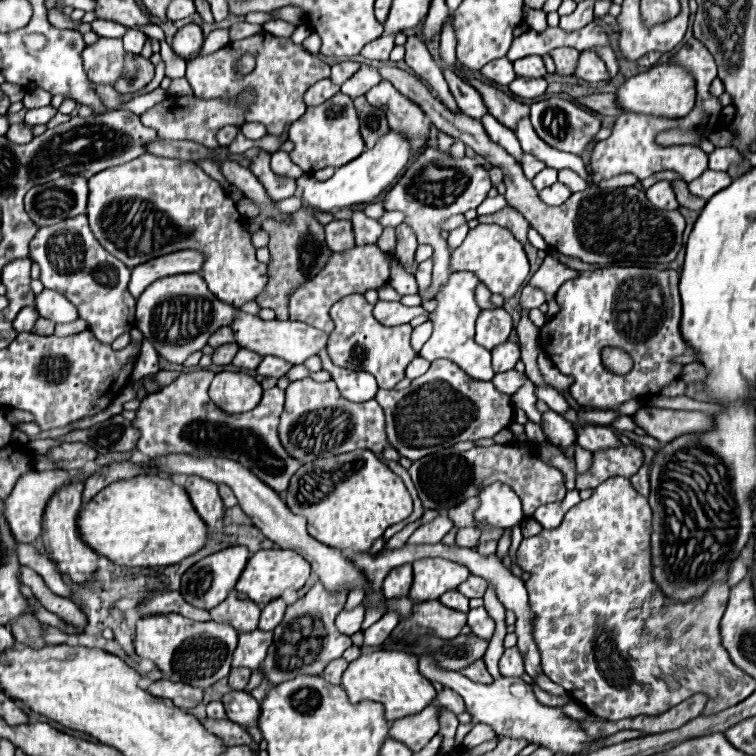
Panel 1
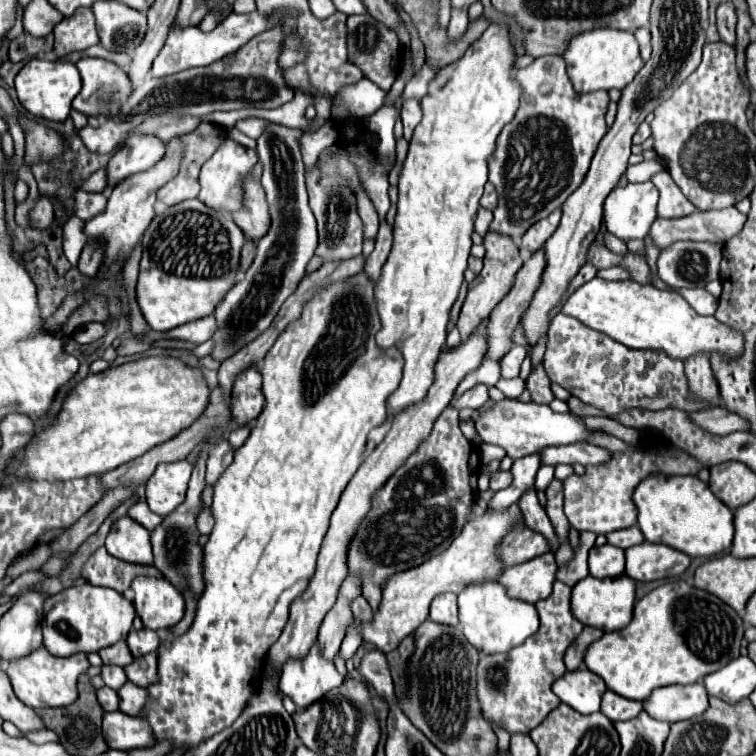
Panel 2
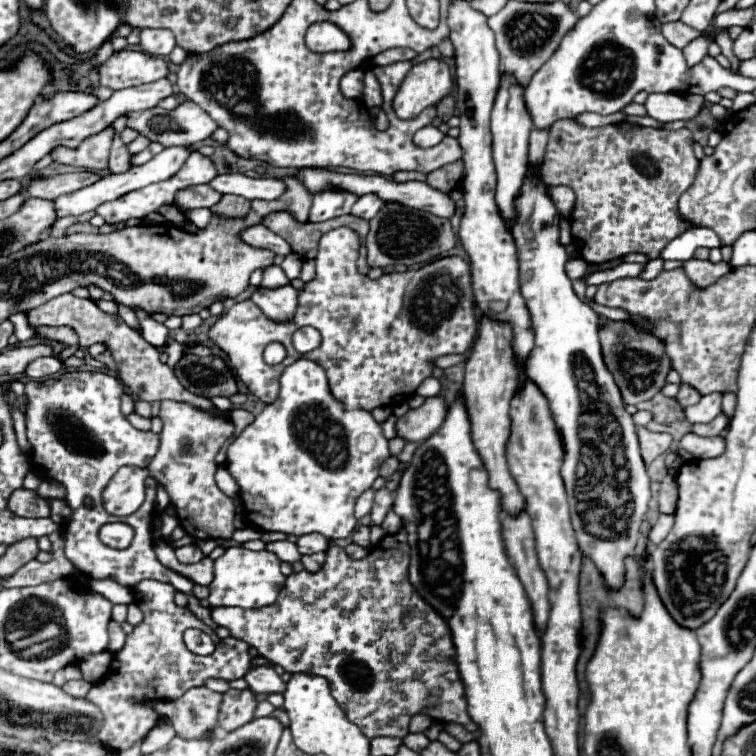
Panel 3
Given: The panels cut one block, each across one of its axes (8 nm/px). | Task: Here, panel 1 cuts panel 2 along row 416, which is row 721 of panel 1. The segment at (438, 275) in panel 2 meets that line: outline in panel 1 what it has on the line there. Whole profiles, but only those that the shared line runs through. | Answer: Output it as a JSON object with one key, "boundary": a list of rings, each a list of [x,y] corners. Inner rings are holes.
{"boundary":[[[380,650],[372,654],[362,654],[354,662],[350,662],[350,666],[344,670],[342,686],[350,702],[362,702],[362,700],[380,702],[384,706],[384,716],[390,722],[418,714],[436,698],[436,690],[430,684],[430,680],[424,680],[424,676],[420,676],[418,672],[418,656],[400,650],[390,652]]]}

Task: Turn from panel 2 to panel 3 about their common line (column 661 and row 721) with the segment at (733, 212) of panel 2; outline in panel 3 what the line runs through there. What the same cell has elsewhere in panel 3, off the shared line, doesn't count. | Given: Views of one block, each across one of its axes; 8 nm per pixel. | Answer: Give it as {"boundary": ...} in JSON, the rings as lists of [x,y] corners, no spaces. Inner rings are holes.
{"boundary":[[[228,690],[224,692],[220,714],[218,714],[218,726],[226,732],[232,732],[240,728],[242,724],[250,722],[254,718],[256,710],[256,692],[252,690]]]}

